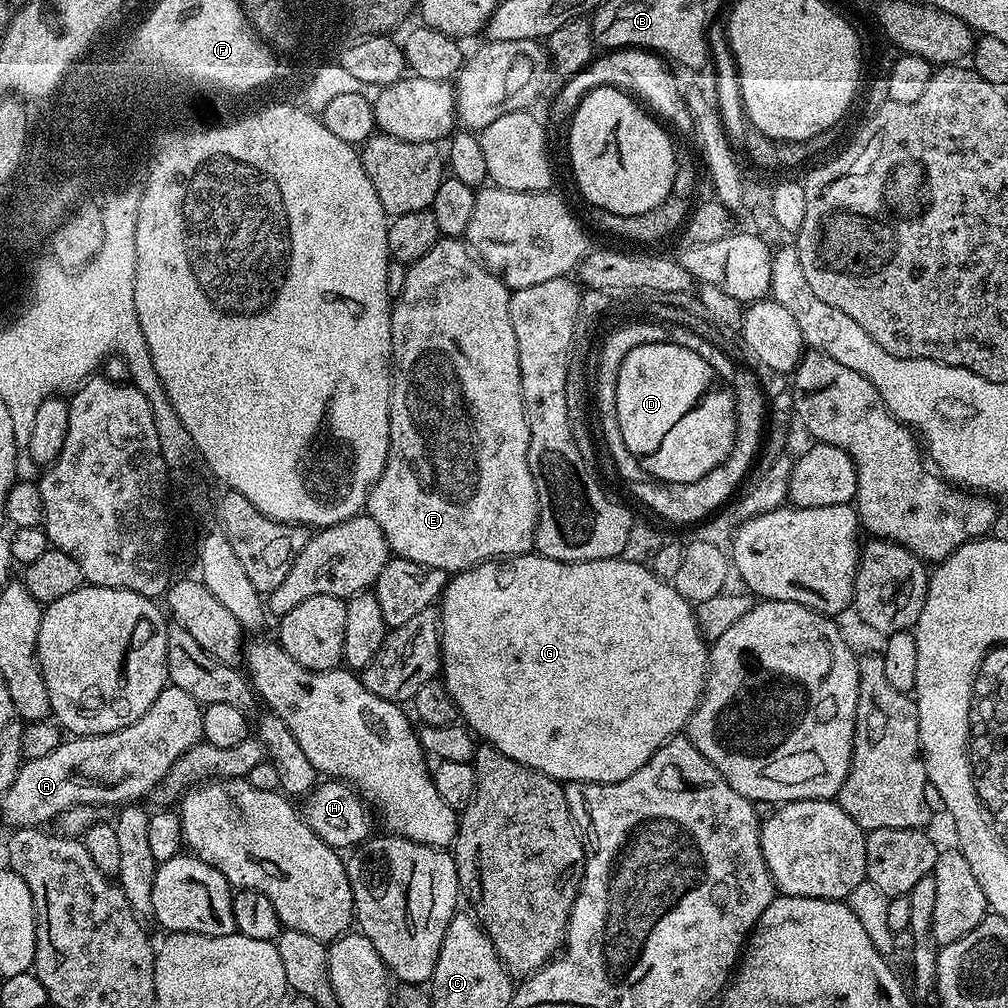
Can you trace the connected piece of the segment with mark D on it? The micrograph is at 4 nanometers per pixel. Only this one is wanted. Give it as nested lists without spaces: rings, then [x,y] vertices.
[[[649,342],[630,350],[626,362],[622,362],[622,370],[618,370],[616,417],[626,450],[634,454],[653,481],[696,483],[731,454],[735,445],[738,405],[732,389],[702,354],[694,354],[694,350],[671,342]]]

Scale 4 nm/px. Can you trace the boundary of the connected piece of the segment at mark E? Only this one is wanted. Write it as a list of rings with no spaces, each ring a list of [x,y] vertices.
[[[442,238],[434,246],[430,246],[430,250],[426,250],[426,254],[422,254],[422,258],[418,258],[414,263],[407,265],[404,276],[404,285],[400,288],[400,297],[395,297],[392,304],[392,389],[390,390],[390,450],[386,458],[386,466],[382,470],[382,474],[378,478],[378,482],[374,482],[374,486],[368,495],[368,503],[366,505],[366,515],[374,518],[374,522],[378,522],[378,526],[382,530],[382,534],[386,534],[386,542],[389,549],[399,559],[409,560],[415,564],[424,564],[427,568],[437,568],[449,574],[465,572],[467,568],[473,568],[476,564],[482,564],[486,560],[495,560],[497,558],[507,558],[509,556],[523,556],[533,551],[536,542],[536,523],[540,517],[540,503],[538,502],[538,490],[534,478],[530,474],[530,462],[528,461],[528,451],[530,450],[530,426],[528,419],[524,413],[524,399],[522,398],[522,390],[520,389],[520,363],[518,362],[518,338],[514,338],[514,322],[510,322],[510,298],[512,292],[503,280],[499,280],[493,272],[489,272],[479,260],[476,259],[471,248],[460,238]]]

